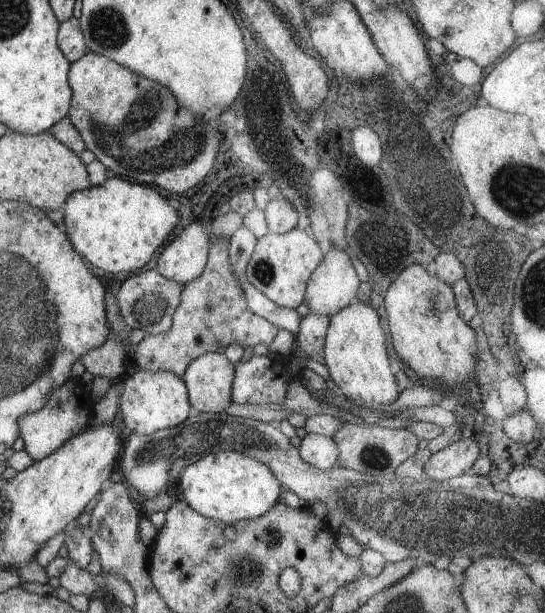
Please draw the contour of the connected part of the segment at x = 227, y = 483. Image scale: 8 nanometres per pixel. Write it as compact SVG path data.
M230 450L208 454L206 457L193 461L181 471L177 482L182 489L182 497L194 511L208 519L228 525L238 520L258 519L281 501L281 495L284 492L284 488L270 466L253 457Z

